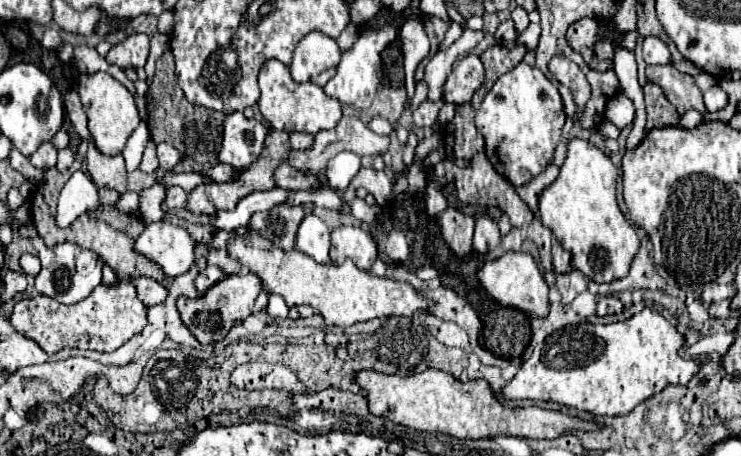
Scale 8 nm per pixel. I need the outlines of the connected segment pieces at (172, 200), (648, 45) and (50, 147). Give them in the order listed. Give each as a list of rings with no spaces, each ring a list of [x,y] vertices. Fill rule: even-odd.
[[[172,186],[172,188],[166,188],[166,204],[168,208],[184,208],[186,206],[186,196],[188,192],[182,190],[180,186]]]
[[[646,38],[644,40],[644,46],[642,46],[642,52],[644,52],[644,60],[646,64],[670,64],[670,50],[668,46],[660,40],[660,38]]]
[[[44,142],[44,144],[30,156],[30,162],[32,162],[32,166],[36,166],[36,168],[48,170],[48,168],[56,166],[56,154],[58,154],[58,150],[54,148],[54,144],[52,144],[52,142]]]

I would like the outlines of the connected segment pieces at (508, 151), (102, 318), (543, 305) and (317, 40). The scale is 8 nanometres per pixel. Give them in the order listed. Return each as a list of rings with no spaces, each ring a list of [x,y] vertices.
[[[520,62],[514,70],[502,74],[476,110],[476,128],[486,140],[486,156],[496,172],[512,184],[526,184],[538,176],[554,154],[562,138],[566,114],[562,98],[550,80],[538,70]]]
[[[120,278],[116,284],[96,286],[88,298],[74,306],[54,302],[54,298],[46,296],[20,300],[10,314],[10,322],[14,322],[14,328],[22,330],[22,334],[30,334],[30,338],[34,338],[48,354],[72,346],[82,350],[114,352],[144,330],[146,312],[148,308],[136,296],[136,286],[128,278]]]
[[[506,252],[500,258],[496,258],[494,262],[486,262],[480,272],[478,272],[480,284],[482,288],[494,296],[500,304],[504,306],[512,306],[518,308],[522,312],[534,314],[538,318],[546,318],[548,310],[550,310],[550,302],[548,302],[548,284],[542,278],[536,260],[528,254],[528,252]]]
[[[310,32],[294,50],[294,60],[290,64],[290,74],[296,82],[306,82],[316,78],[320,72],[334,68],[340,62],[342,50],[336,40],[322,34]]]

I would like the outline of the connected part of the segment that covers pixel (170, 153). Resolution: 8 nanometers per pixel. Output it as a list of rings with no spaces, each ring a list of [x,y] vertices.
[[[166,142],[158,144],[156,154],[158,154],[158,160],[160,160],[160,168],[164,168],[164,170],[172,170],[180,160],[180,152],[174,150],[174,146],[170,146]]]

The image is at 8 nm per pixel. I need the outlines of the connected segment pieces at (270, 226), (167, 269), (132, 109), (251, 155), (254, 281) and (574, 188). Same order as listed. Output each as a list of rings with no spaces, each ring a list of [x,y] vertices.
[[[282,204],[266,212],[256,212],[250,220],[250,226],[256,228],[262,238],[270,240],[282,250],[294,250],[296,232],[304,216],[306,212],[302,210],[302,206]]]
[[[170,218],[152,222],[136,240],[136,252],[148,256],[162,266],[164,274],[176,278],[196,264],[196,242],[184,226],[176,226]]]
[[[94,72],[94,74],[80,76],[78,94],[82,98],[82,106],[84,106],[84,112],[88,116],[88,128],[90,128],[90,134],[94,138],[96,148],[108,156],[120,154],[126,140],[140,124],[132,94],[118,80],[114,80],[108,72]]]
[[[232,112],[224,120],[224,140],[218,160],[230,164],[238,172],[254,164],[264,150],[264,140],[270,134],[268,122],[244,118],[242,112]]]
[[[248,272],[248,274],[234,274],[228,276],[226,280],[214,284],[202,298],[192,300],[192,298],[178,298],[178,312],[182,316],[182,322],[190,328],[190,332],[202,342],[202,344],[210,344],[216,340],[222,340],[224,334],[230,330],[230,326],[236,320],[244,320],[250,314],[258,314],[260,310],[264,310],[268,306],[268,292],[262,286],[262,280]]]
[[[572,138],[568,142],[566,160],[560,166],[558,178],[548,188],[544,188],[544,192],[540,196],[542,224],[546,228],[550,228],[552,234],[556,236],[556,240],[564,246],[564,250],[568,250],[572,254],[572,268],[584,272],[594,282],[612,282],[616,278],[624,278],[628,274],[630,262],[640,246],[640,240],[638,240],[632,224],[624,218],[624,214],[618,208],[616,176],[618,176],[618,170],[612,164],[608,154],[604,154],[600,148],[596,148],[594,144],[590,144],[586,140]]]

